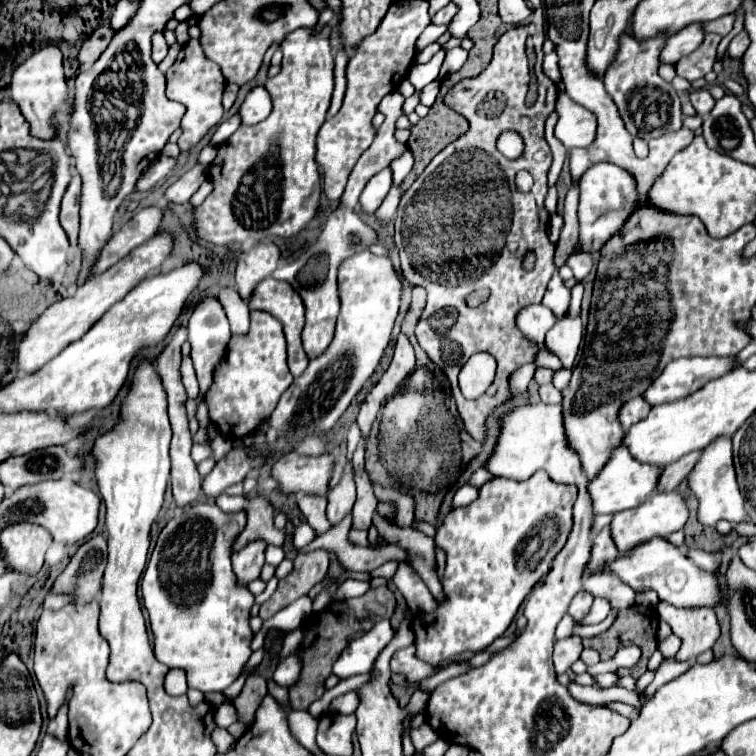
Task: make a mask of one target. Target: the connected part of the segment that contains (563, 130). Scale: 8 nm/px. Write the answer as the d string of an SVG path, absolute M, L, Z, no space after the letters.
M566 94L557 99L558 121L554 134L568 149L588 148L596 137L597 120L592 112L580 106Z

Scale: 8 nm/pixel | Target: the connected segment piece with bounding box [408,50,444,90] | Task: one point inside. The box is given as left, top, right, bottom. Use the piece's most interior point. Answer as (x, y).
(420, 74)

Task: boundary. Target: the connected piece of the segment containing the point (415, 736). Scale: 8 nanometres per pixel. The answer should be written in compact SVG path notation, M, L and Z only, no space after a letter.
M422 724L420 728L416 728L410 736L412 736L412 744L414 744L414 748L416 748L418 752L422 752L428 744L432 744L432 742L438 740L436 732L434 732L428 724Z

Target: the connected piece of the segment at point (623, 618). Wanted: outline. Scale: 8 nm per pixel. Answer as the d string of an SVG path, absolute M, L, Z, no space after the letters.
M630 606L626 610L620 610L616 622L610 626L610 636L614 640L624 640L628 644L636 644L644 654L652 654L656 648L656 612L652 606Z

